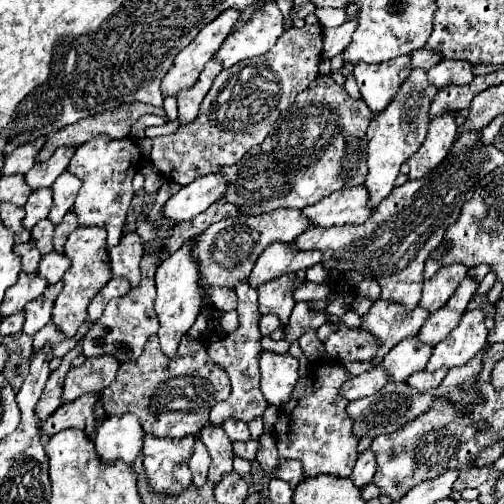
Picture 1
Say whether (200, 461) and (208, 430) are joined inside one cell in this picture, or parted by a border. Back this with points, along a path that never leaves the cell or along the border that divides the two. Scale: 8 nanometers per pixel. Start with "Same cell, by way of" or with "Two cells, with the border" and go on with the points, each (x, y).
Two cells, with the border (198, 436), (200, 437), (200, 440), (204, 443), (204, 446), (206, 447), (206, 450), (209, 452), (211, 458), (211, 464), (208, 472), (208, 481)

